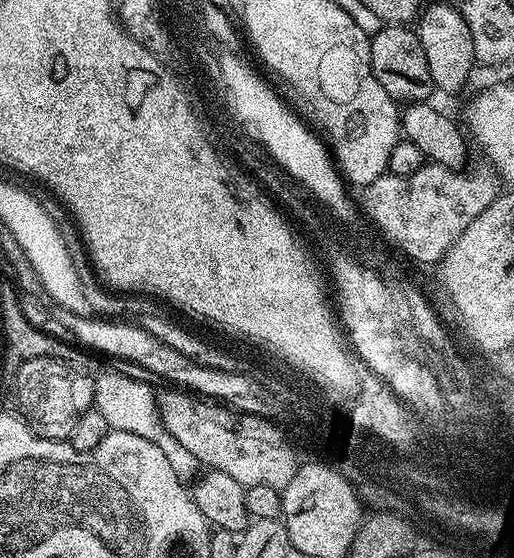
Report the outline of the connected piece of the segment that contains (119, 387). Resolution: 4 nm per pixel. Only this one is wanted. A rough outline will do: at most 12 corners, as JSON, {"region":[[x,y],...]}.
{"region":[[100,381],[94,407],[110,429],[146,437],[172,474],[198,462],[170,437],[150,383]]}

